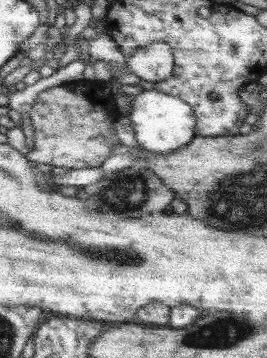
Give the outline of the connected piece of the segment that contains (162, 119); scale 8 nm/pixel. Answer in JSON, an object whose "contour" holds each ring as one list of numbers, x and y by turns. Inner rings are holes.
{"contour":[[155,89,145,90,133,96,129,118,136,131,138,143,155,155,169,155,177,149,189,146,189,143,196,139,196,112,179,96,169,95]]}

